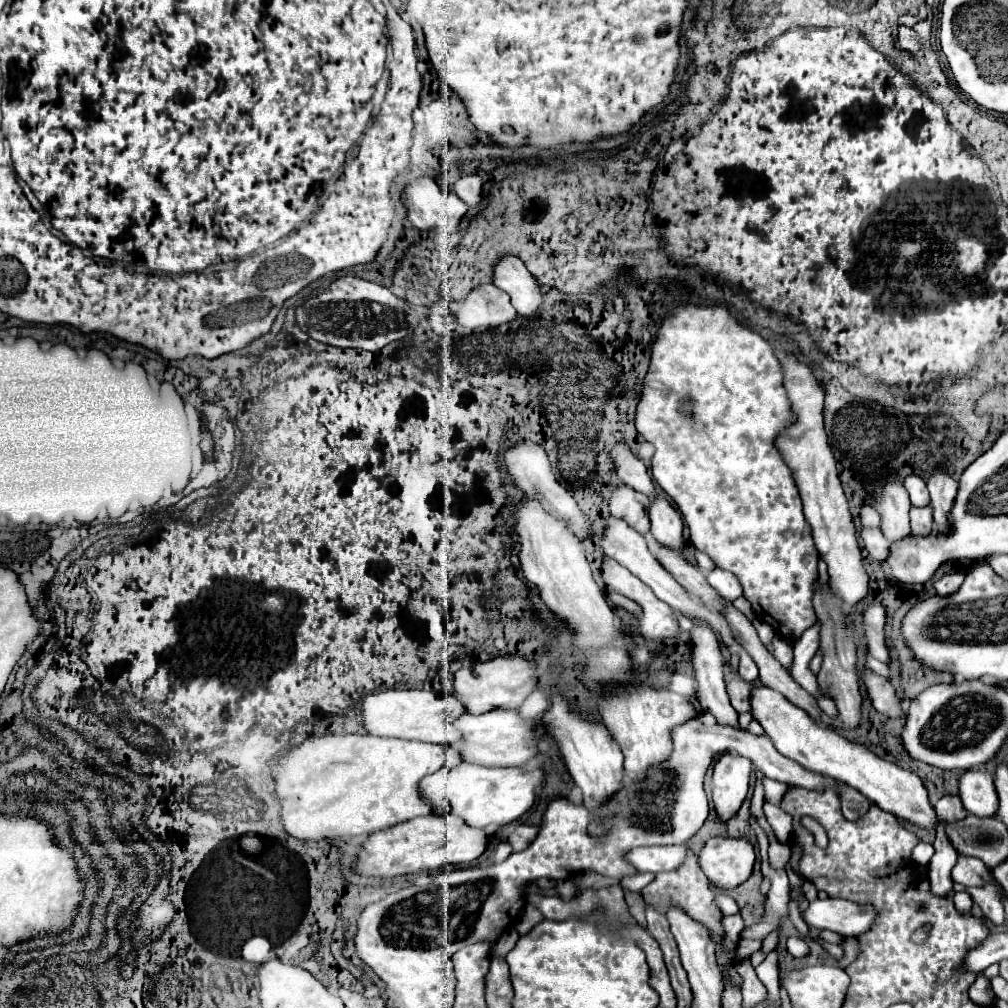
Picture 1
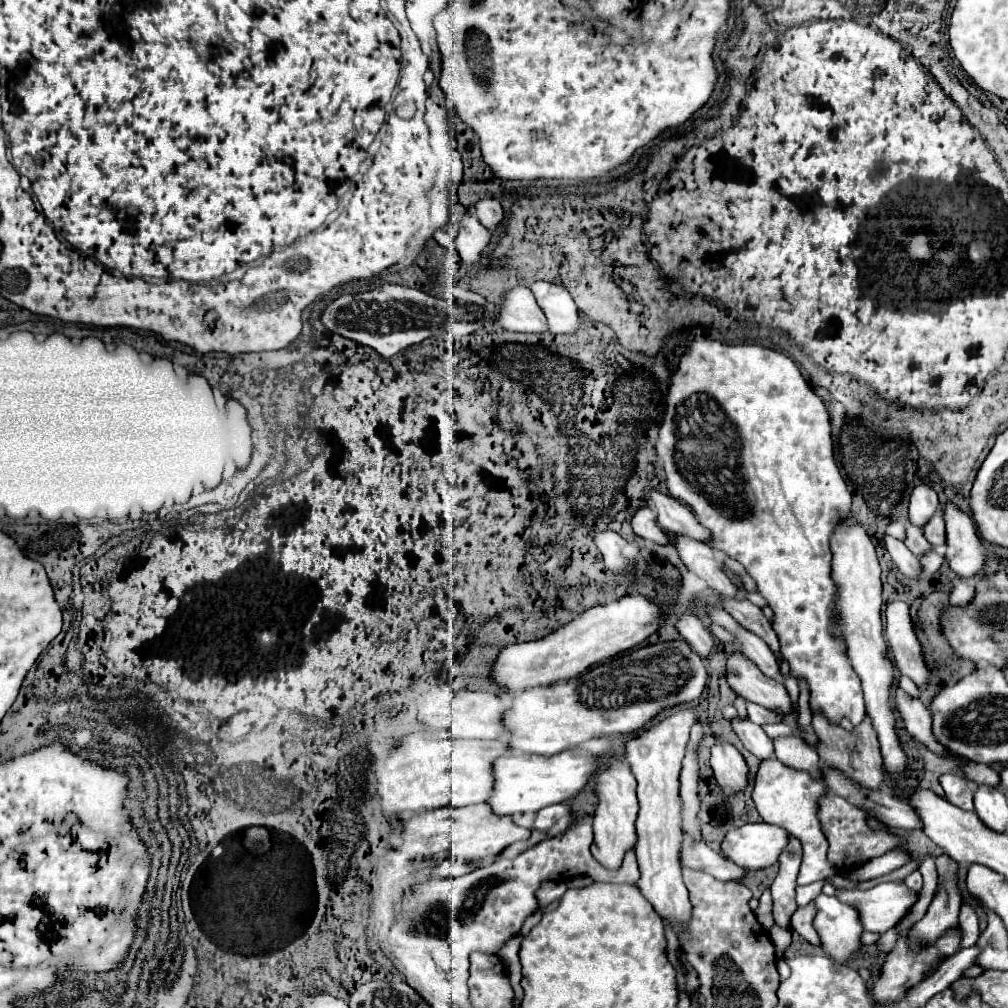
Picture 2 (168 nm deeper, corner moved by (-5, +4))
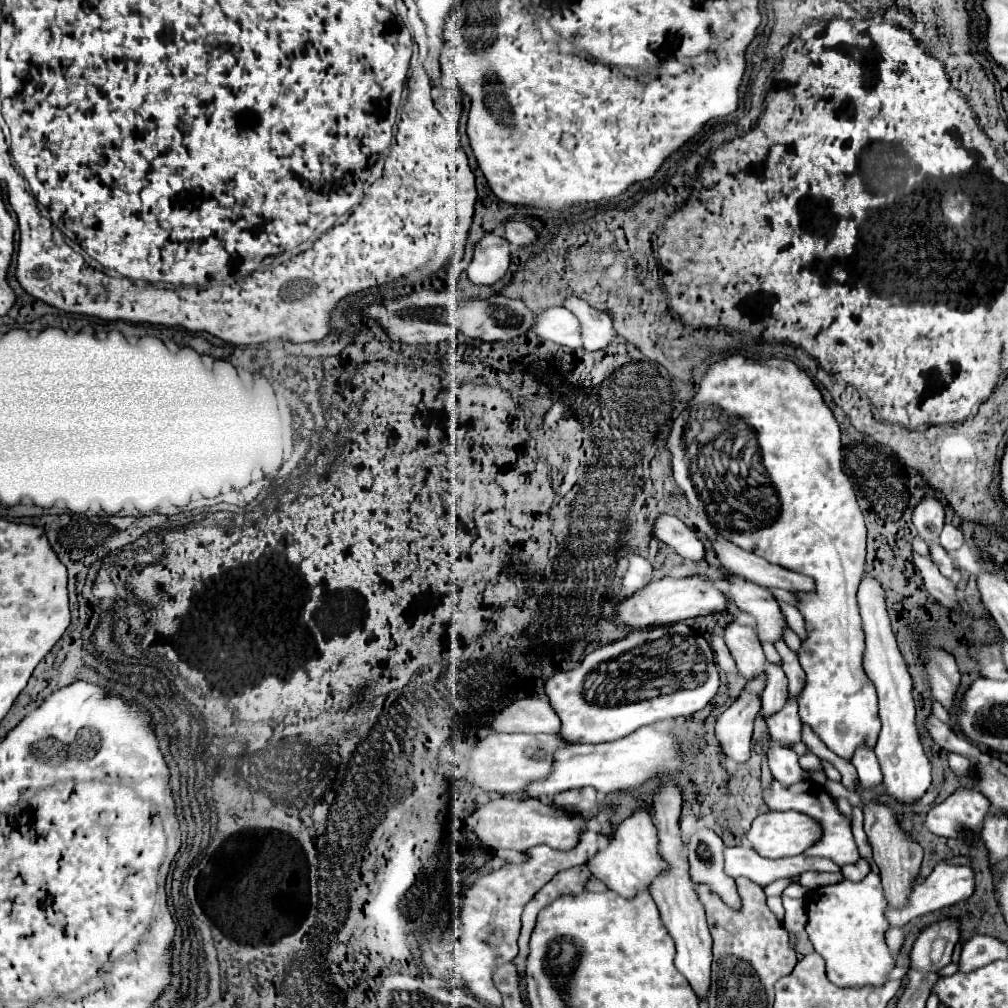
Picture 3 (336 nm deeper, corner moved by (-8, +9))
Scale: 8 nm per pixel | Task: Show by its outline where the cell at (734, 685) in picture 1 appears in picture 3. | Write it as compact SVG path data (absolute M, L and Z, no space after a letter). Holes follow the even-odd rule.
M787 700L785 708L779 714L771 716L771 720L767 720L767 728L779 746L791 748L791 746L799 744L803 724L797 714L797 704L791 704L791 700Z

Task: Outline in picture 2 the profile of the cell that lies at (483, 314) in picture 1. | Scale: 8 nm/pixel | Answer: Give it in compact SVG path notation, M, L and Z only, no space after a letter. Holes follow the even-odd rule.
M514 287L504 293L500 305L496 305L496 323L502 329L518 333L544 333L548 331L544 313L536 305L532 293L526 287Z

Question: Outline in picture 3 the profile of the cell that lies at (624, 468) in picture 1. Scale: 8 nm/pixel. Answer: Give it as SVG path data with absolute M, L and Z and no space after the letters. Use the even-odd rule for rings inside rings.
M711 538L713 548L717 552L717 558L721 560L721 564L725 568L729 568L731 572L759 584L765 588L783 588L787 592L813 592L815 590L815 580L799 574L799 572L791 572L783 566L771 564L767 560L763 560L761 556L755 556L753 552L745 552L743 548L731 544L731 542L721 542L717 538Z

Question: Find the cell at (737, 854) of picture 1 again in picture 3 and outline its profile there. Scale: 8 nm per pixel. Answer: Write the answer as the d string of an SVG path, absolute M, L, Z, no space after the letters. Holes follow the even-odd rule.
M767 812L753 822L747 838L761 856L783 858L783 856L803 854L807 848L817 844L823 838L823 828L819 820L801 812Z

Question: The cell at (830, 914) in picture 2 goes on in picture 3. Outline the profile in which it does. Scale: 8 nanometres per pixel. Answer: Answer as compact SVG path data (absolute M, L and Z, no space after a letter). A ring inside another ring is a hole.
M869 872L861 882L841 880L831 886L821 886L805 896L807 904L807 934L817 954L823 956L827 978L837 986L861 988L861 986L883 986L887 974L895 968L885 932L889 922L885 918L887 902L883 898L881 878Z

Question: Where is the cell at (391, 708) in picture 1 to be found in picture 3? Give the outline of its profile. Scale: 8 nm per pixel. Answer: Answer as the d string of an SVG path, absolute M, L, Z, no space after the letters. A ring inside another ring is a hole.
M525 696L521 700L511 702L507 708L503 708L495 718L491 720L491 728L495 730L492 734L508 734L498 732L559 732L559 716L553 712L551 704L547 698L535 698L535 696Z

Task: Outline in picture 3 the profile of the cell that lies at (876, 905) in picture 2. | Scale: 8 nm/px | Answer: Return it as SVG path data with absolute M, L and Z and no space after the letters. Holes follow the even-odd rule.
M941 862L935 866L931 876L923 884L915 884L915 888L909 896L907 908L899 908L899 910L887 908L887 920L891 926L903 926L909 920L923 916L927 912L935 912L935 910L941 910L945 906L953 906L957 902L963 902L969 896L973 896L973 892L975 892L975 872L971 866L959 866L959 864L955 866L955 864L943 864Z

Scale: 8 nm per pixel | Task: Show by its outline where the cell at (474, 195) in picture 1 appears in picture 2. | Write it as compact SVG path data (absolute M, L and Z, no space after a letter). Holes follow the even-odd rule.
M482 197L482 201L476 203L476 217L494 231L496 225L502 221L502 205L494 197Z

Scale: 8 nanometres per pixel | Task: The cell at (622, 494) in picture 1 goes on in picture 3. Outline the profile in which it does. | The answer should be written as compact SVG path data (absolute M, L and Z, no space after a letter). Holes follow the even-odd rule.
M667 514L659 516L655 522L655 536L663 540L667 546L673 546L673 550L683 558L705 560L707 552L703 542L697 538L697 534L689 526L685 526L675 516L667 516Z

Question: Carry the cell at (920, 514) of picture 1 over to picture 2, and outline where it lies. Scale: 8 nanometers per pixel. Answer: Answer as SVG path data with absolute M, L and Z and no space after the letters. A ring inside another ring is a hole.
M934 513L932 519L922 527L922 531L932 547L944 545L944 517L942 517L942 513Z

